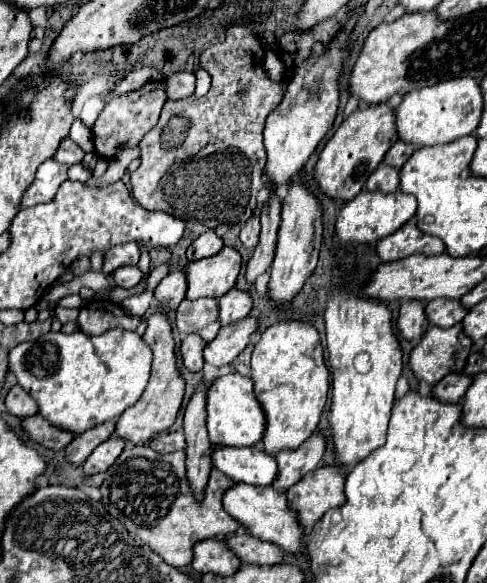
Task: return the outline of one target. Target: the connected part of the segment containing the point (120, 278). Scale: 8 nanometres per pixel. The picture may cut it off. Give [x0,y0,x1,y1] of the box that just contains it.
[113,265,143,289]

